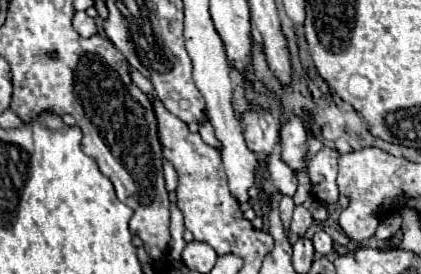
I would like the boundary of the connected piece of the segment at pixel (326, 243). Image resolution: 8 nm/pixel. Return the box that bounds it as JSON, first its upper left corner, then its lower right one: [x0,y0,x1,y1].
[312,229,332,255]

